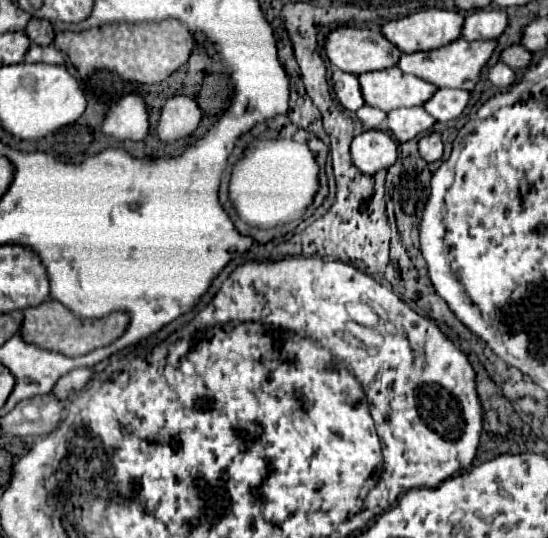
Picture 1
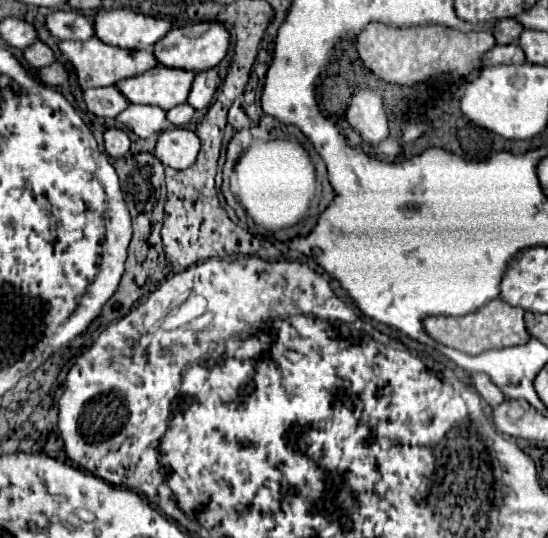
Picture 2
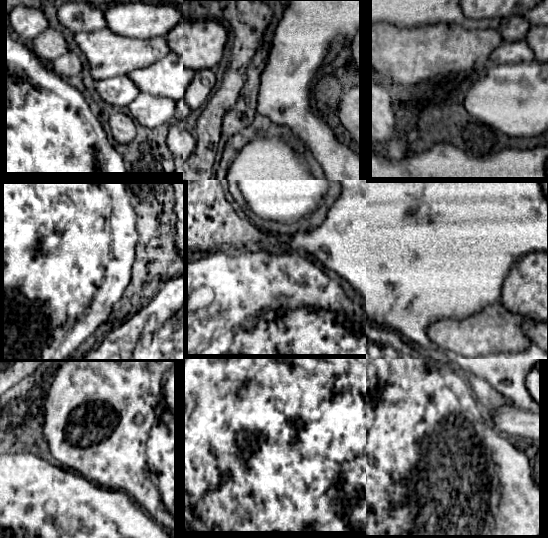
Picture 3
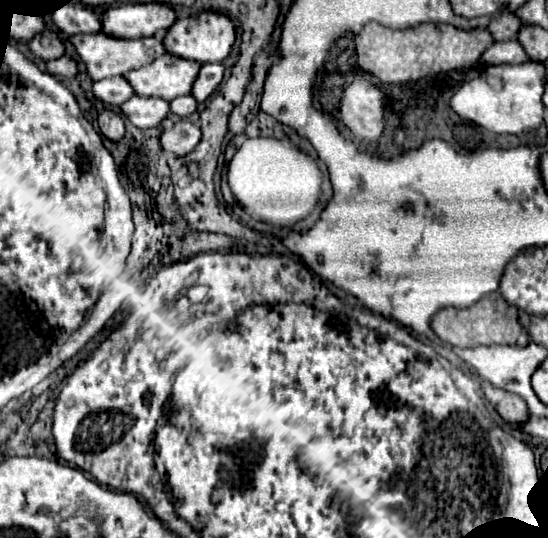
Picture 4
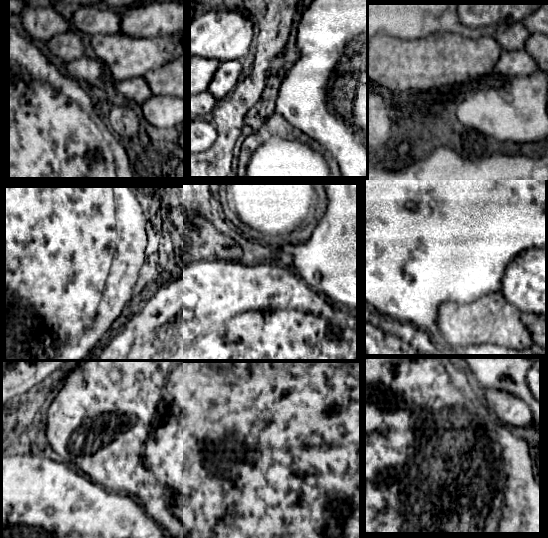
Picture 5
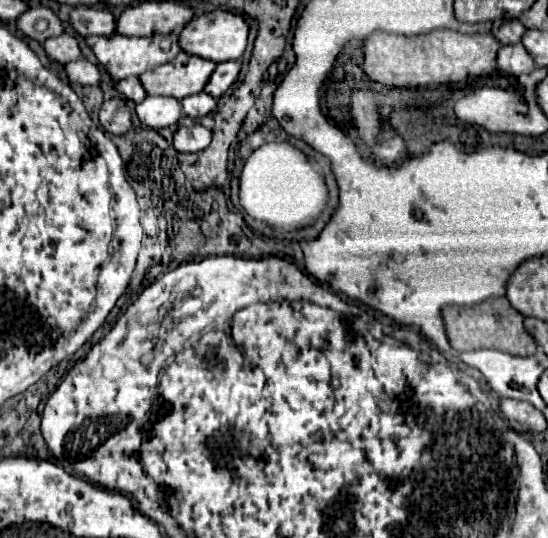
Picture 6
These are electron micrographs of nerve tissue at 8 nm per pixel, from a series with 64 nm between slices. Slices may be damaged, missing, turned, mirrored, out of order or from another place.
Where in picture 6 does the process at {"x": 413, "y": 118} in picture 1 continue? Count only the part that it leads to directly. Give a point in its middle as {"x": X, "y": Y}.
{"x": 157, "y": 112}

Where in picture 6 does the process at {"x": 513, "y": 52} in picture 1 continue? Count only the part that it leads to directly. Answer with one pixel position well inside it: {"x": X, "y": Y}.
{"x": 66, "y": 48}

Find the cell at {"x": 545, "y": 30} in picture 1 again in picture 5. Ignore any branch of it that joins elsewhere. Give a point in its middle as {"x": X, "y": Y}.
{"x": 40, "y": 24}

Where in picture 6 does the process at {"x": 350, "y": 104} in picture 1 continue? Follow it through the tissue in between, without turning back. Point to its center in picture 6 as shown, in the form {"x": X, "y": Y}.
{"x": 225, "y": 74}

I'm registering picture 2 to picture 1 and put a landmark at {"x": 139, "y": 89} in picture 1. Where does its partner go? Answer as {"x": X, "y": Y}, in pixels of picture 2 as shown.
{"x": 408, "y": 89}

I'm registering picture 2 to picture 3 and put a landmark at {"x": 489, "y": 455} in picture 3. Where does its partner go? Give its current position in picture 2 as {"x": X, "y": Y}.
{"x": 498, "y": 458}

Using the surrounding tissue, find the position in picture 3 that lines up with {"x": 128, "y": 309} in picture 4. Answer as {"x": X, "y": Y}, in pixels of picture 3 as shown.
{"x": 125, "y": 311}

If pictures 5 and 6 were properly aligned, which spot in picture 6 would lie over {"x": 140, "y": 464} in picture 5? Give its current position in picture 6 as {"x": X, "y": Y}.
{"x": 138, "y": 461}

